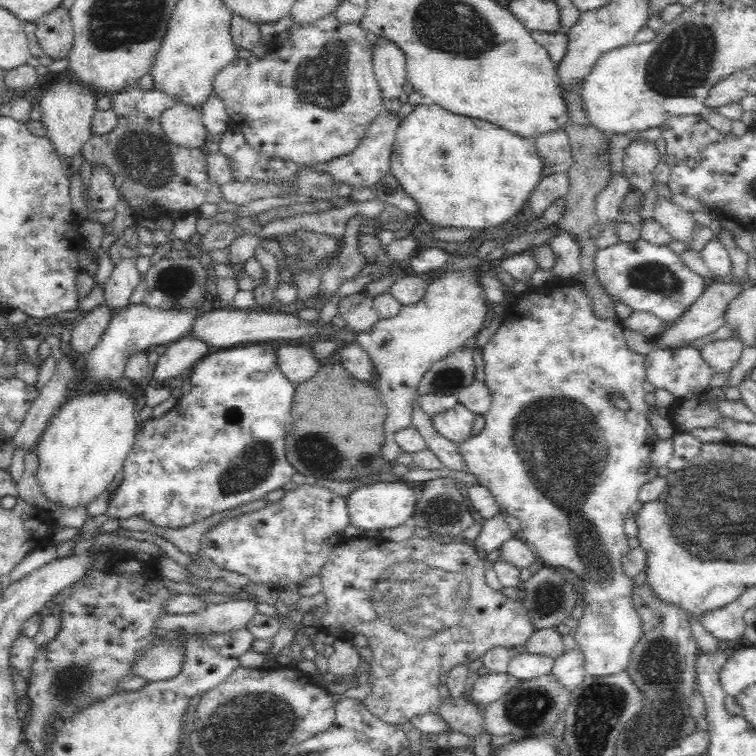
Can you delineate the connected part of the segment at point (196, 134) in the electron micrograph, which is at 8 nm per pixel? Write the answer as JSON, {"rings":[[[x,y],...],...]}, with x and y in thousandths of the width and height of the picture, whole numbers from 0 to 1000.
{"rings":[[[231,138],[212,151],[212,165],[221,184],[243,200],[271,193],[272,169],[263,142]]]}

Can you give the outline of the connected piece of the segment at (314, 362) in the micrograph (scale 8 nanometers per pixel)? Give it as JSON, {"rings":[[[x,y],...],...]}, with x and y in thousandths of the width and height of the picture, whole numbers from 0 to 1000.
{"rings":[[[373,458],[364,463],[364,470],[366,489],[389,509],[413,500],[425,481],[411,462],[399,458]]]}

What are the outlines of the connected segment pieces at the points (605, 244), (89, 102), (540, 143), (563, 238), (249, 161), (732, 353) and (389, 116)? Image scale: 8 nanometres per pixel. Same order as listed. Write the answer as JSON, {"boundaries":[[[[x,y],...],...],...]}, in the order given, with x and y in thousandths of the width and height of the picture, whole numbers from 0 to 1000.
{"boundaries":[[[[820,225],[820,228],[811,228],[804,243],[788,257],[788,265],[786,265],[787,282],[790,296],[796,300],[794,310],[787,315],[788,327],[792,329],[808,327],[810,323],[820,319],[815,308],[815,296],[820,295],[817,271],[833,247],[835,242]]],[[[74,108],[69,111],[58,128],[52,135],[54,156],[53,161],[61,168],[63,176],[60,180],[66,181],[79,209],[94,209],[111,193],[122,176],[122,161],[124,153],[131,148],[127,132],[132,130],[122,115],[108,108]]],[[[746,171],[712,180],[708,192],[718,231],[750,229],[759,220],[754,181]]],[[[741,304],[741,310],[730,317],[730,331],[735,340],[729,354],[731,365],[754,373],[769,356],[765,321],[750,307]]],[[[304,172],[295,177],[290,188],[290,201],[296,202],[304,210],[304,216],[312,224],[311,238],[381,238],[389,230],[394,220],[382,212],[365,209],[348,209],[333,198],[317,177],[310,177]]],[[[960,447],[931,455],[926,467],[947,492],[966,492],[984,468],[984,460],[983,450]]],[[[508,144],[487,169],[475,193],[468,196],[463,204],[450,206],[439,212],[439,214],[434,214],[434,217],[423,217],[415,221],[437,226],[440,235],[456,241],[456,243],[458,241],[468,243],[472,250],[480,247],[491,249],[500,238],[508,237],[508,233],[517,228],[519,196],[521,196],[522,180],[529,164],[526,148]]]]}

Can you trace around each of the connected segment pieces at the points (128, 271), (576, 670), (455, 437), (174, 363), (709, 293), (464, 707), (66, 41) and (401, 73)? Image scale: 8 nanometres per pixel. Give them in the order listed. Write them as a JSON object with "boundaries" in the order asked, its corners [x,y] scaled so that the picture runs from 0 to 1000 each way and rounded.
{"boundaries":[[[[180,340],[157,341],[157,347],[136,377],[138,396],[143,398],[143,403],[153,410],[165,406],[171,401],[175,384],[185,376],[185,364],[180,354]]],[[[763,858],[747,861],[741,870],[734,873],[731,892],[735,902],[746,913],[754,917],[759,915],[775,893],[769,862]]],[[[606,533],[590,545],[571,550],[571,557],[585,577],[606,587],[622,578],[624,563],[627,563],[627,550],[622,541]]],[[[251,442],[229,450],[208,476],[201,495],[202,503],[214,505],[246,496],[250,493],[251,485],[270,474],[272,468],[280,468],[292,462]]],[[[948,370],[938,380],[935,378],[929,386],[929,392],[910,407],[910,413],[897,423],[898,426],[892,431],[882,431],[872,443],[873,446],[865,454],[865,458],[876,460],[893,460],[899,455],[911,454],[934,446],[938,442],[947,439],[955,431],[962,431],[963,422],[960,422],[960,413],[971,394],[976,394],[984,384],[991,378],[988,373],[972,373],[971,370]]],[[[614,921],[583,923],[577,943],[598,962],[598,966],[618,971],[620,975],[632,974],[640,962],[638,942]]],[[[81,8],[46,26],[49,54],[56,70],[70,81],[90,78],[98,65],[98,41],[90,13]]],[[[499,49],[493,65],[493,95],[511,132],[528,131],[538,111],[538,78],[519,52]]]]}

